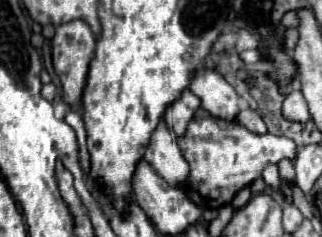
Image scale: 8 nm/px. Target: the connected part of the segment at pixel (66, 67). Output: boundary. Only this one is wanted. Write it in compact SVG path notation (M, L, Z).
M71 21L71 23L59 25L51 39L51 51L53 51L53 67L61 81L63 101L71 107L81 107L81 93L85 89L89 65L95 57L95 37L93 37L89 25L83 21Z

